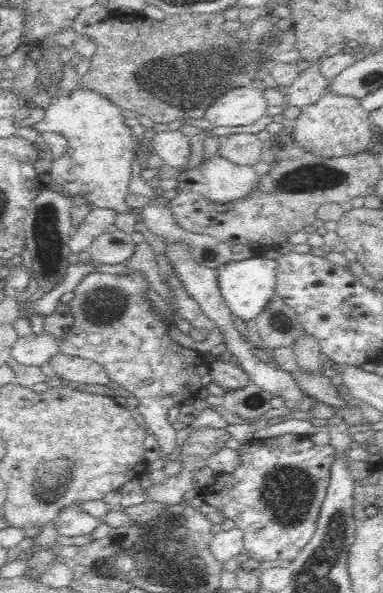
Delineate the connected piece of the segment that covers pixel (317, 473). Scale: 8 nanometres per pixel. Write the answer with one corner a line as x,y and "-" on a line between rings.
282,434
282,436
276,436
276,438
268,438
267,440
254,441
249,443
243,442
240,448
237,450
240,455
240,465
230,472
230,474
217,474
214,475
213,482
205,490
205,502
212,507
222,511
226,520
232,520
236,527
243,532
243,554
246,554
249,559
261,562
272,561
294,561
296,556
300,554
300,550
309,543
324,500
326,500
326,494
328,493
328,486
330,485
331,469
333,466
332,460
334,460
334,451
330,446
320,446
320,444
314,444
309,436
295,436
294,434

